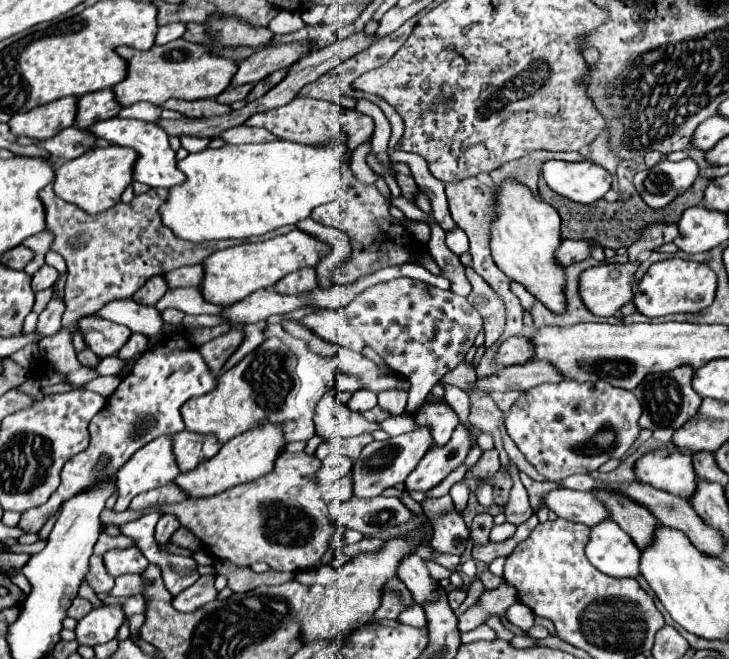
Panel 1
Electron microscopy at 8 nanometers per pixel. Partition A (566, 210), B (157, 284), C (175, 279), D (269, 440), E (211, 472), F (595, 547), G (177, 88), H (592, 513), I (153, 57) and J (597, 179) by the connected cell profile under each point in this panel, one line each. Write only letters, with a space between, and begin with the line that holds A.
A
B
C
D E
F
G I
H
J

